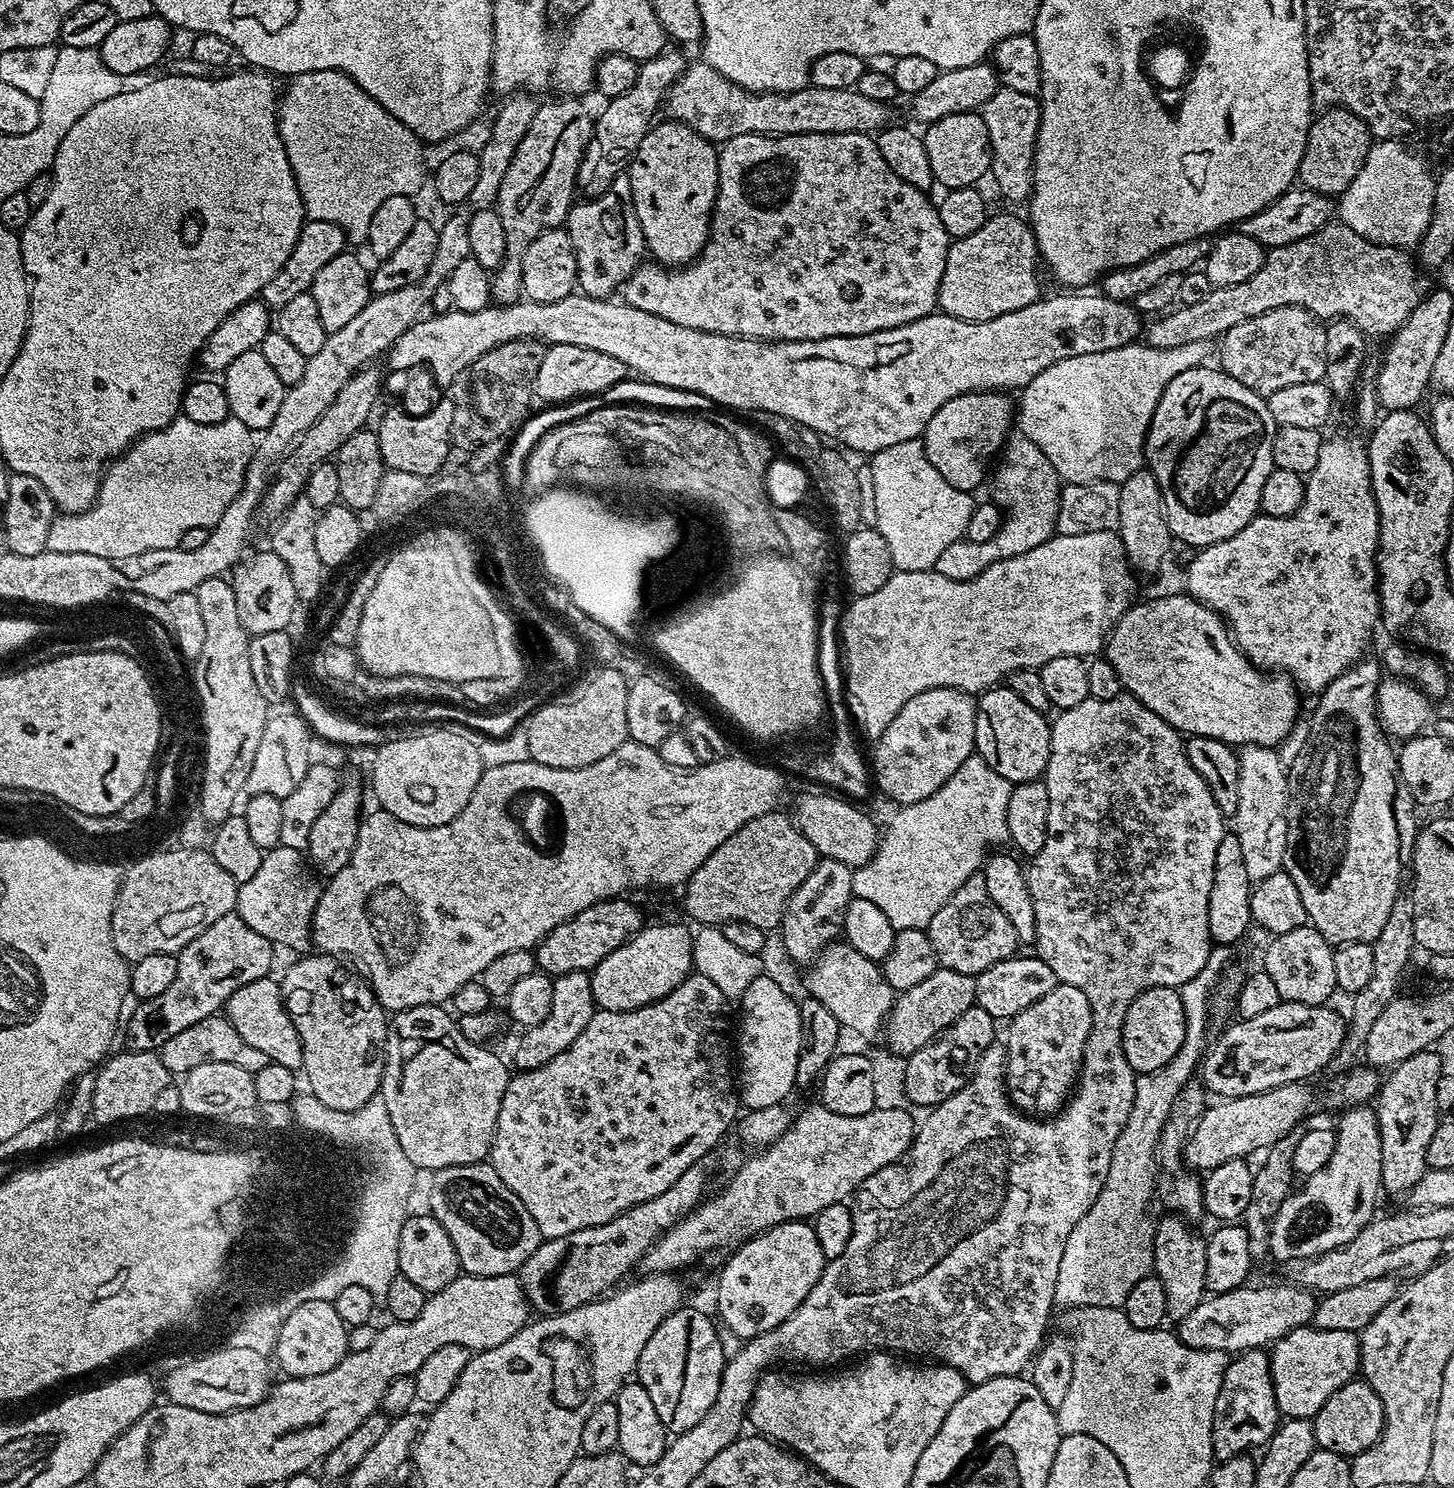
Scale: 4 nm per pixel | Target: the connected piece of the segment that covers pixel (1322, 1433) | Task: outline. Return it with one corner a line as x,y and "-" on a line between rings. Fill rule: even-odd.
1363,1379
1352,1380
1346,1386
1334,1390
1330,1398
1318,1410
1318,1414
1312,1420
1312,1429
1316,1439
1317,1449
1325,1448
1339,1456
1349,1458
1362,1454
1378,1442
1378,1438
1384,1429
1384,1411
1378,1394

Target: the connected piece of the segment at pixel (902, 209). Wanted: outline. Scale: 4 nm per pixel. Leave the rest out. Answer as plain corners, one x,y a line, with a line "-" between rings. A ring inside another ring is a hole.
762,132
742,134
719,145
716,161
716,206
710,217
708,241
705,242
704,249
692,263
683,266
668,267
659,262
641,263
624,284
623,303
638,310
646,310
646,314
666,318
666,322
686,326
690,330
702,330
723,336
742,336
745,340
821,340
835,336
861,336
874,334
878,330
906,326
937,311
938,286
942,280
950,243
946,226
942,226
942,218
938,218
936,204
928,201
924,197
927,195
921,189
910,186
910,182
902,182
902,178
898,178
898,174
894,174
894,170
886,166
886,158
882,158
871,135
863,132
789,136
773,136

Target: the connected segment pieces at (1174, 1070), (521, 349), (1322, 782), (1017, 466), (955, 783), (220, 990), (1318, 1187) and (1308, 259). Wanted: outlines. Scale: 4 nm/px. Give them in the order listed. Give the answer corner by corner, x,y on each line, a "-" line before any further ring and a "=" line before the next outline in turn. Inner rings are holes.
1213,954
1197,976
1180,985
1178,991
1186,1014
1186,1038
1182,1050
1178,1050
1162,1070
1142,1072
1136,1077
1134,1106
1130,1106
1130,1118
1126,1118
1126,1126
1122,1126
1122,1134
1118,1134
1114,1142
1110,1174
1106,1174
1106,1182
1098,1198
1094,1198
1094,1206
1090,1206
1090,1210
1082,1214
1078,1226
1070,1230
1066,1250
1062,1250
1056,1283
1056,1304
1062,1306
1061,1309
1123,1309
1130,1289
1142,1282
1142,1278
1153,1275
1154,1224
1151,1219
1148,1221
1148,1199
1152,1196
1158,1173
1160,1132
1184,1085
1197,1071
1198,1057
1205,1047
1204,1035
1208,1032
1210,1001
1221,972
1219,955
=
540,342
499,344
453,378
450,385
454,406
452,443
457,449
480,450
492,446
524,423
533,407
536,375
545,351
545,345
=
1361,658
1347,668
1342,675
1334,678
1319,693
1316,713
1312,716
1312,729
1304,740
1304,745
1290,760
1294,769
1296,782
1304,782
1308,786
1338,786
1344,794
1338,796
1338,802
1350,806
1350,830
1348,830
1348,854
1344,856
1344,840
1336,840
1336,854
1342,860
1284,860
1283,872
1294,878
1294,886
1298,886
1298,895
1302,897
1302,906
1306,906
1308,924
1326,938
1333,946
1362,942
1372,944
1386,925
1386,918
1394,907
1394,902
1401,895
1400,875
1405,875
1406,862
1411,861
1412,848
1416,844
1418,823
1412,813
1414,801
1404,781
1400,779
1398,756
1391,748
1389,737
1380,726
1380,714
1376,711
1376,691
1382,679
1382,664
1379,659
-
1380,832
1382,840
1382,860
1376,860
1376,834
=
1019,434
1009,435
1002,449
1003,456
1000,469
996,473
993,471
990,476
990,500
1000,507
1002,513
1000,528
990,542
970,544
962,539
946,546
946,550
938,554
934,569
938,574
955,580
969,580
985,572
994,562
1014,558
1034,550
1034,546
1042,546
1042,542
1051,540
1056,532
1062,481
1054,466
1050,466
1050,458
1046,458
1046,454
1042,454
1042,450
1038,450
1030,438
=
973,754
954,770
951,778
930,798
922,802
903,805
900,812
892,820
888,833
879,837
876,852
868,863
852,873
852,894
858,898
866,898
890,918
897,930
901,928
927,929
930,918
938,914
938,910
966,882
966,878
977,875
981,871
991,844
1005,843
1008,840
1006,826
1006,805
1010,802
1013,784
998,770
994,770
980,757
=
236,911
222,914
218,922
210,922
198,938
180,949
176,956
174,982
170,982
170,987
158,994
158,998
139,1001
137,1010
122,1028
122,1040
124,1036
128,1043
125,1045
134,1052
156,1052
166,1038
174,1038
174,1034
194,1026
194,1022
202,1022
202,1018
217,1015
234,990
242,990
242,986
273,971
272,951
272,941
250,930
=
1352,1106
1339,1114
1336,1129
1336,1145
1334,1154
1330,1154
1330,1162
1318,1170
1318,1174
1307,1177
1300,1189
1289,1194
1285,1200
1277,1206
1269,1226
1268,1256
1271,1259
1291,1262
1294,1260
1309,1260
1315,1256
1326,1254
1330,1250
1342,1247
1350,1242
1367,1226
1377,1215
1376,1199
1382,1196
1380,1186
1380,1174
1382,1166
1380,1162
1380,1131
1376,1121
1376,1110
1372,1106
=
1342,222
1327,224
1322,230
1310,234
1310,238
1298,238
1292,240
1290,246
1267,249
1262,266
1258,266
1257,272
1251,278
1246,278
1246,282
1238,282
1238,286
1212,288
1208,297
1195,306
1180,306
1157,315
1153,319
1156,321
1149,328
1147,325
1146,343
1151,348
1177,348
1190,342
1215,341
1231,327
1266,314
1267,311
1278,310
1279,307
1304,308
1321,322
1349,320
1368,338
1391,337
1430,291
1428,280
1423,276
1425,273
1418,267
1413,253
1411,256
1408,252
1411,251
1395,244
1375,244

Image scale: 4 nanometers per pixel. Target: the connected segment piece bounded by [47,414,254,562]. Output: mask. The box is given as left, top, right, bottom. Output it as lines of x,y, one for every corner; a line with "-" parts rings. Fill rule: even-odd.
183,414
177,415
172,423
167,424
164,428
159,428
156,432
147,432
145,436
140,437
135,444
131,445
127,451
115,457
107,465
100,482
100,490
96,493
96,499
92,501
92,507
87,508
85,512
57,515
50,526
47,549
50,551
94,554
98,558
106,558
113,562
125,562
124,560
130,559
131,556
132,559
138,558
141,554
150,550
176,548
180,543
182,534
186,534
186,530
194,530
195,528
211,529
212,525
218,522
218,518
222,518
226,506
230,506
230,502
240,493
240,487
244,481
244,470
247,468
253,452
254,433
252,429
242,426
242,422
229,418
214,426
198,426
198,422
190,422

